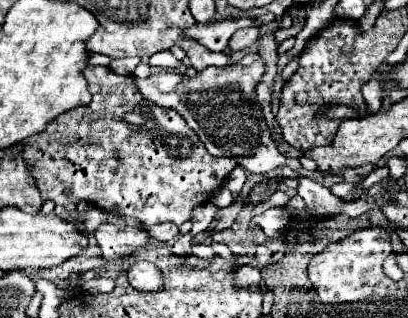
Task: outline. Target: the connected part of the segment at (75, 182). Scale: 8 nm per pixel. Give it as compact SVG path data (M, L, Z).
M88 66L84 70L84 78L88 82L92 102L58 116L46 132L30 136L24 142L22 158L26 158L26 166L30 166L30 174L34 174L42 198L52 200L56 206L66 206L66 190L70 190L72 202L78 196L104 212L134 216L148 226L162 222L174 222L180 226L188 222L192 218L192 210L208 200L202 198L202 194L210 194L224 184L224 178L234 168L234 160L210 156L190 128L174 130L164 126L164 122L156 120L156 112L148 112L148 118L142 120L126 120L124 112L128 112L128 108L154 106L152 102L146 102L146 98L140 98L132 76L120 76L106 66Z

